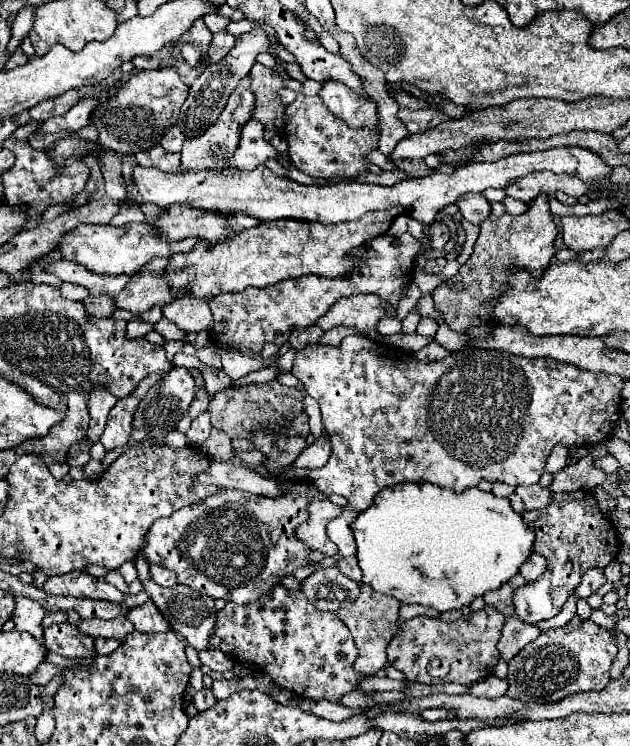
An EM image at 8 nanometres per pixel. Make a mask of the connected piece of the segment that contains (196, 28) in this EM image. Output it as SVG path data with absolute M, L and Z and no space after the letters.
M199 18L199 20L193 22L191 30L187 30L187 32L183 34L183 38L179 38L179 42L173 42L171 46L181 46L181 44L185 44L185 42L195 44L195 46L203 46L203 44L210 46L212 37L212 32L209 32L209 28L205 26L205 22Z

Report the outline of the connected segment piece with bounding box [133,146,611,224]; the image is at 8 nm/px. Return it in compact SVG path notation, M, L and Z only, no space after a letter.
M565 146L565 148L551 148L545 152L531 152L531 154L511 154L497 162L473 162L463 168L457 168L451 176L447 174L431 174L425 178L407 178L393 186L377 186L377 184L361 184L361 182L337 182L325 186L305 186L297 184L285 176L277 176L267 166L257 166L253 172L241 174L239 170L223 170L223 172L207 172L207 170L191 170L179 174L167 174L155 168L135 166L133 184L141 192L145 202L157 204L167 208L171 204L185 204L209 210L235 210L247 212L261 222L279 220L279 218L293 218L293 220L307 220L307 222L323 222L323 224L337 224L347 220L359 220L365 212L371 210L387 210L391 206L407 206L407 216L431 224L437 212L449 204L455 204L463 194L469 192L483 192L487 188L505 188L507 184L515 182L517 178L549 170L555 174L575 174L585 182L601 184L611 168L591 150L579 146Z

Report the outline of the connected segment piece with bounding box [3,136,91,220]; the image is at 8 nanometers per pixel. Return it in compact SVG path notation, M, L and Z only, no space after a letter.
M9 136L3 142L3 148L11 150L15 154L15 166L3 174L7 206L23 206L27 210L27 218L31 218L31 220L41 218L41 214L53 204L69 206L69 208L65 208L65 212L79 206L75 202L75 198L83 192L83 188L89 180L89 174L91 174L89 166L85 166L81 160L67 158L63 170L59 170L51 162L51 158L47 158L45 150L33 150L27 140L17 140L13 136Z

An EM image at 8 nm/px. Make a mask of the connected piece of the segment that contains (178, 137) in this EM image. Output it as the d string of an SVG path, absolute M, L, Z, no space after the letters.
M173 126L169 130L165 130L163 138L159 138L161 148L165 148L167 152L181 152L181 144L185 142L183 132L179 130L179 126Z

